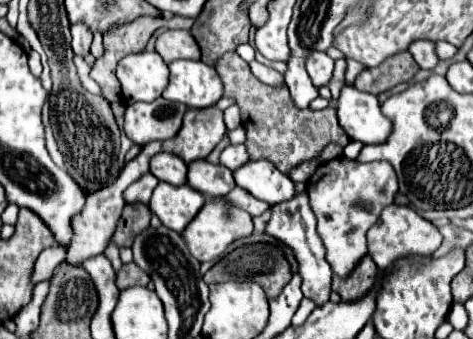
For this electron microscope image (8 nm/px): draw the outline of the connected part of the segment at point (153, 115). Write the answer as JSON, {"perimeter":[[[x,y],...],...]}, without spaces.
{"perimeter":[[[158,97],[152,103],[132,103],[124,113],[124,133],[136,145],[172,139],[182,127],[186,105]]]}

